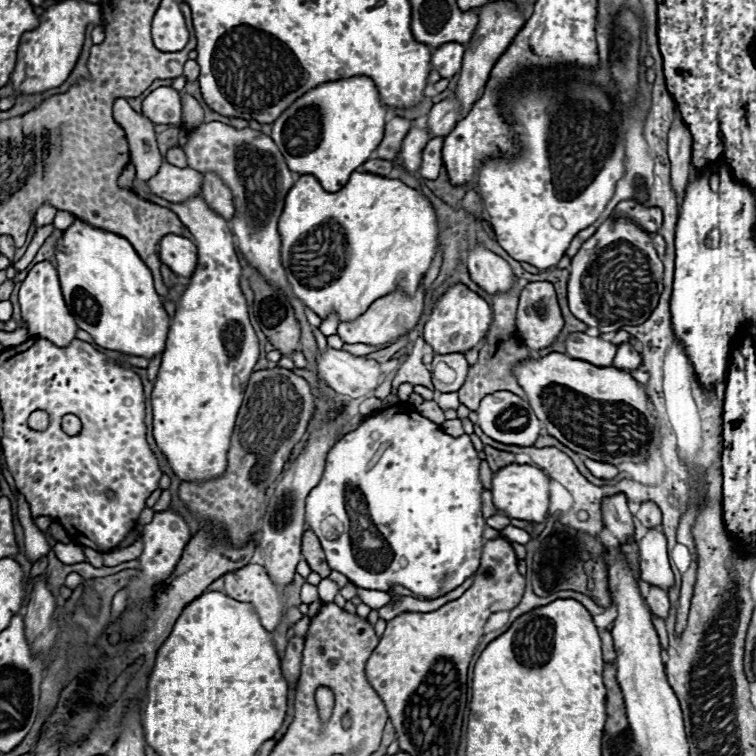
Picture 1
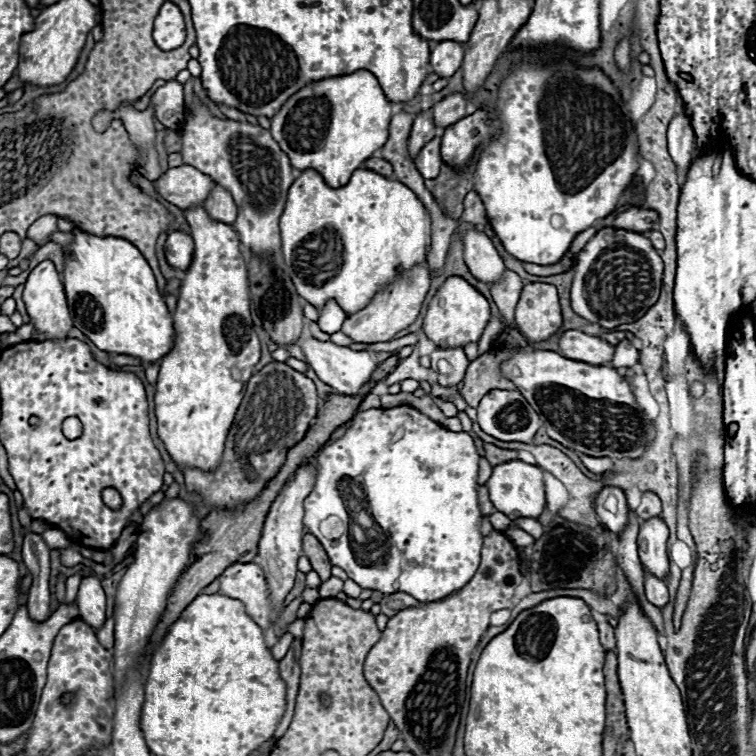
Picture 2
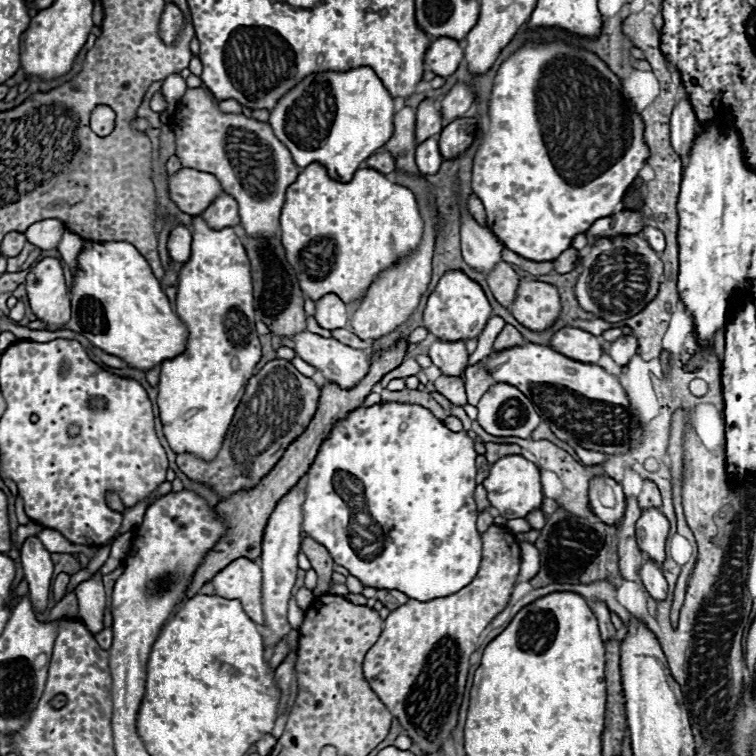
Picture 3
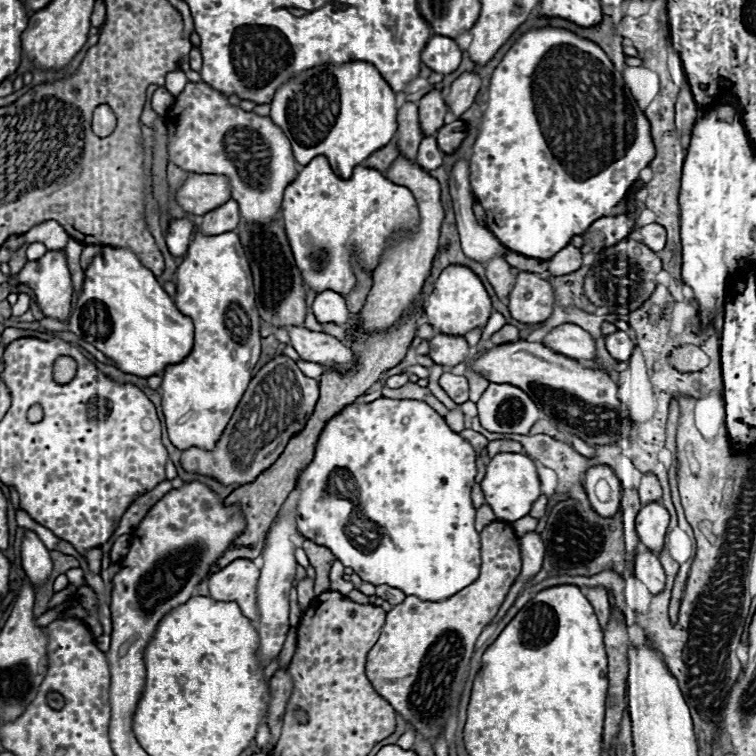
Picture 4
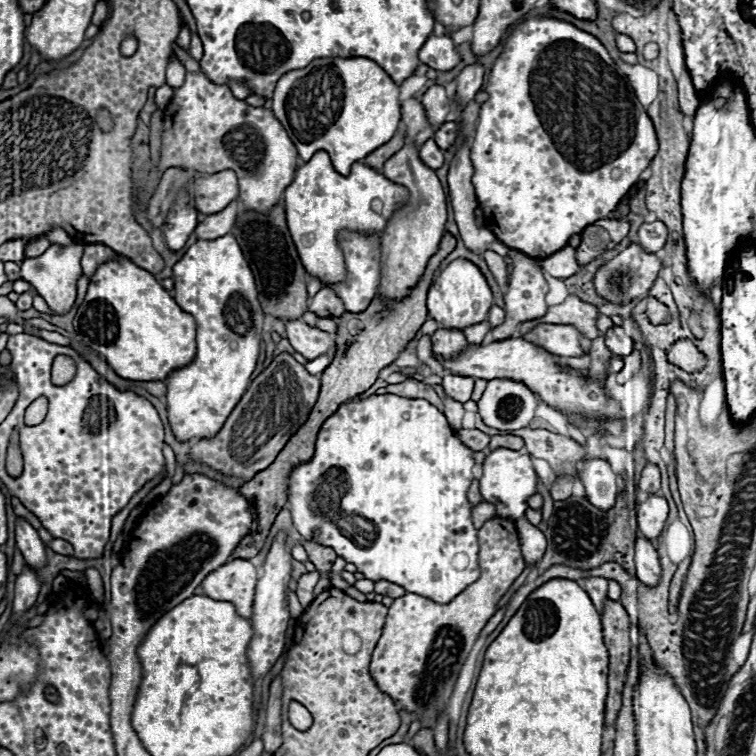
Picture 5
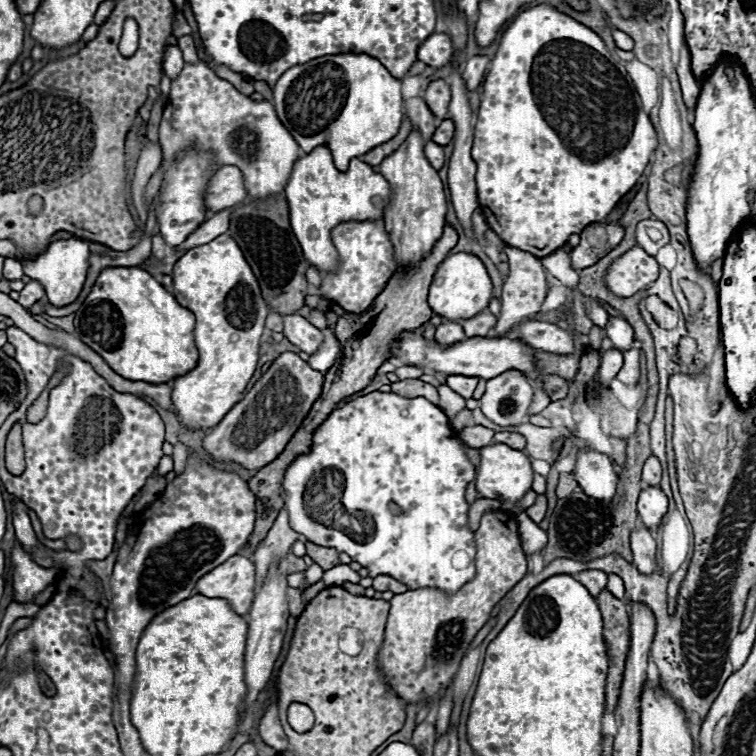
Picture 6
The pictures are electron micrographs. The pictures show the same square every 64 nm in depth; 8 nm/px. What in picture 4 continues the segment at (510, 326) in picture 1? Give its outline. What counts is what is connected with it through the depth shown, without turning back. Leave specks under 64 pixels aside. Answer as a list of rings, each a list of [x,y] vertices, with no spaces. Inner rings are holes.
[[[494,258],[486,264],[486,278],[494,286],[496,296],[502,302],[508,302],[508,296],[516,284],[516,274],[510,272],[510,264],[504,258]],[[472,370],[466,372],[466,378],[468,378],[468,384],[470,384],[470,400],[478,402],[478,398],[482,396],[482,392],[488,388],[490,382],[484,376],[480,376],[480,374],[472,372]]]

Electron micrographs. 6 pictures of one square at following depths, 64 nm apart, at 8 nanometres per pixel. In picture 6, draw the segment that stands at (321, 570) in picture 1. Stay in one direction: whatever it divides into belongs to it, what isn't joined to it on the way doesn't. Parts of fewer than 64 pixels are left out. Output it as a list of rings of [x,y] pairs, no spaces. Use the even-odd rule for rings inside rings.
[[[304,542],[306,544],[306,552],[308,556],[318,564],[322,566],[322,570],[330,570],[338,564],[338,552],[334,548],[326,548],[326,546],[318,546],[318,544],[312,544],[312,542]]]

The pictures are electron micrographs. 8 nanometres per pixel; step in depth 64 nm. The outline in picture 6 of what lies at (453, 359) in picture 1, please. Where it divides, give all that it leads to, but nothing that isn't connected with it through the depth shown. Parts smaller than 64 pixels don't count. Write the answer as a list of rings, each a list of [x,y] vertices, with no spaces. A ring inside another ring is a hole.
[[[444,322],[436,328],[436,334],[434,334],[434,340],[440,344],[440,346],[454,346],[462,340],[466,340],[464,336],[464,330],[460,324],[450,324],[450,322]]]

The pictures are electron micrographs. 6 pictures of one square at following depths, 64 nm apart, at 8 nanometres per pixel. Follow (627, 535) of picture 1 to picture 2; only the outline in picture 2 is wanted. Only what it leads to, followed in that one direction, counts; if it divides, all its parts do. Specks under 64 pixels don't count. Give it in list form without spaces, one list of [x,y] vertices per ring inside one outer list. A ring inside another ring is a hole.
[[[604,488],[598,496],[596,496],[596,512],[598,512],[598,518],[602,522],[602,526],[614,534],[620,534],[626,524],[628,524],[628,504],[626,504],[626,496],[620,488]],[[608,496],[616,496],[618,500],[618,510],[616,512],[608,512],[604,508],[604,502]]]

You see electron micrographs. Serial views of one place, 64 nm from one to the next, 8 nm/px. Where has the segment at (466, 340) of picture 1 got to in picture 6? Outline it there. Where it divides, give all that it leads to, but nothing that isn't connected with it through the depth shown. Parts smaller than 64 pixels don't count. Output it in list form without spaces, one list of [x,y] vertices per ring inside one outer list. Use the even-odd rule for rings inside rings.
[[[458,252],[448,256],[436,270],[434,280],[430,284],[430,294],[428,294],[428,304],[434,314],[442,316],[448,322],[462,322],[468,318],[478,316],[488,308],[488,302],[492,298],[492,282],[490,276],[486,274],[484,264],[466,252]]]

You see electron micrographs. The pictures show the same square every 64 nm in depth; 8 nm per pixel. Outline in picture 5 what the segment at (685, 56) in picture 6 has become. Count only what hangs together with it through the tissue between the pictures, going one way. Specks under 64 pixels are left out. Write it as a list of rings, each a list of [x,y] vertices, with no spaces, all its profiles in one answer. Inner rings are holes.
[[[684,70],[680,80],[678,80],[678,102],[680,102],[680,112],[684,116],[694,116],[698,106],[700,106],[700,100],[694,92],[694,86],[692,86],[692,80],[690,80],[690,74]]]

